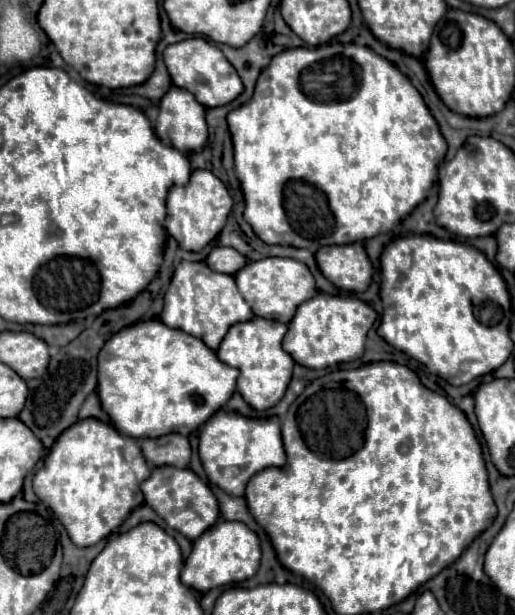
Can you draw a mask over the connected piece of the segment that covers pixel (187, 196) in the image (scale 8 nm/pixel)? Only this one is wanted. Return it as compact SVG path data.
M192 167L189 184L173 186L167 192L165 202L166 218L163 227L169 236L179 242L183 250L191 250L191 252L201 252L221 232L231 212L231 206L233 206L229 190L217 176L213 176L209 170L193 169Z

